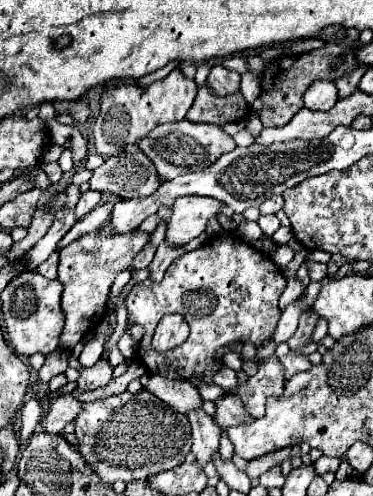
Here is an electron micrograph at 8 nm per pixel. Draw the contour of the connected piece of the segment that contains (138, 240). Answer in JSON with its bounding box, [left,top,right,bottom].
[58,218,150,348]

